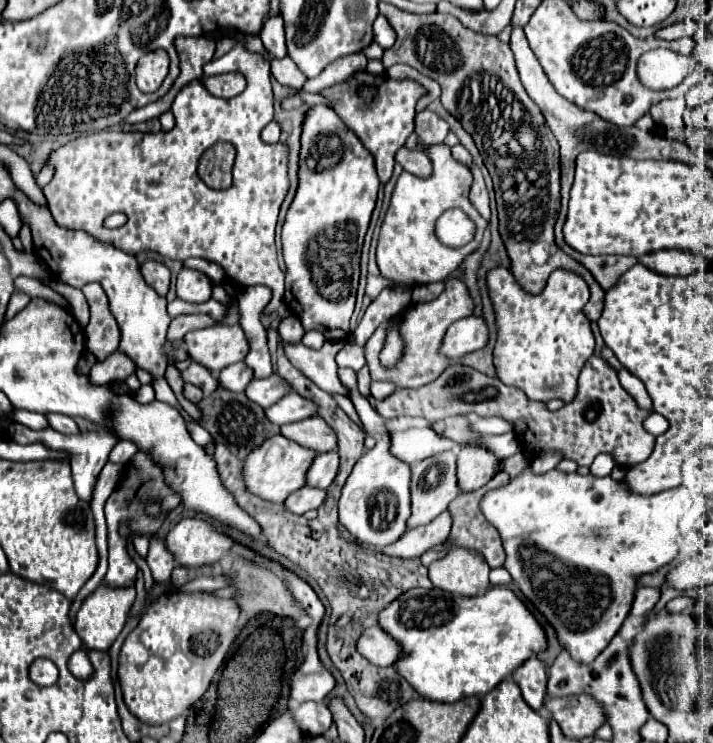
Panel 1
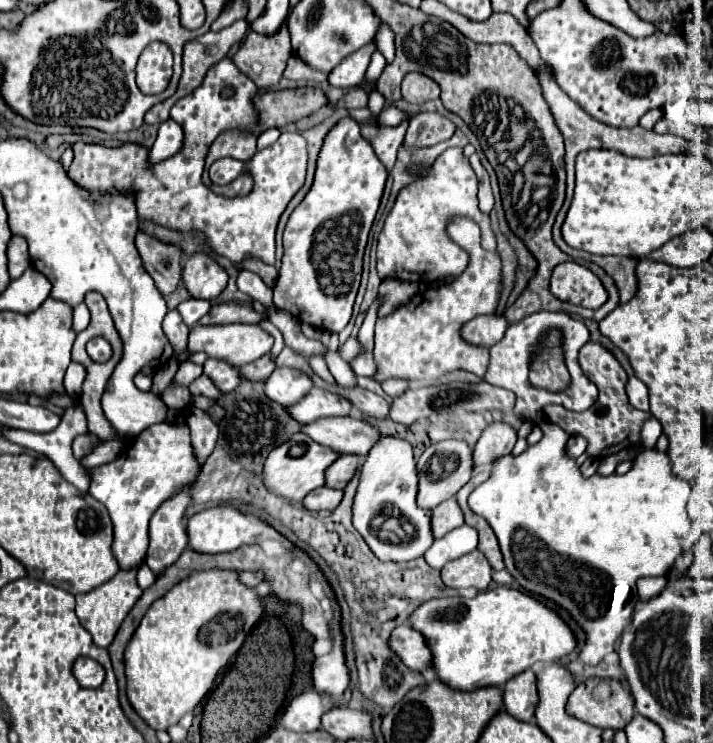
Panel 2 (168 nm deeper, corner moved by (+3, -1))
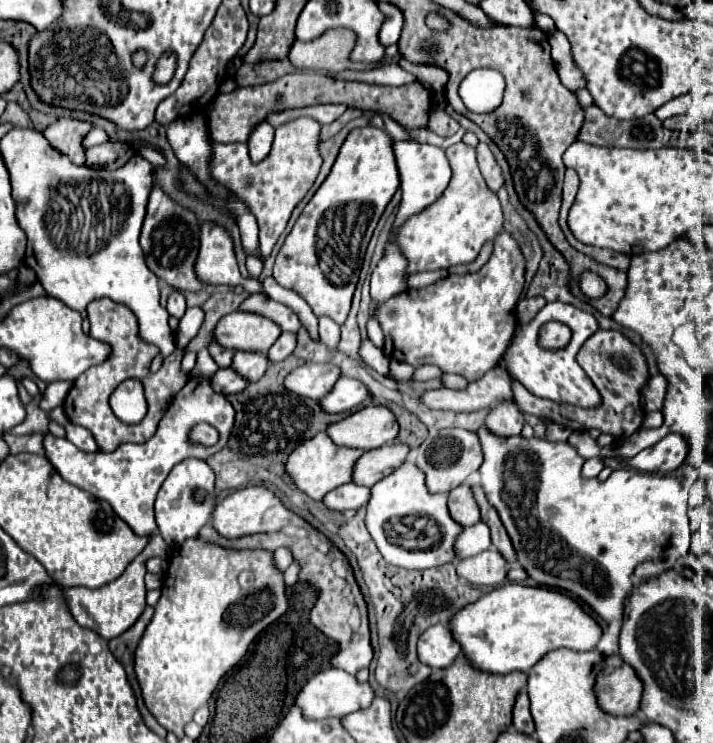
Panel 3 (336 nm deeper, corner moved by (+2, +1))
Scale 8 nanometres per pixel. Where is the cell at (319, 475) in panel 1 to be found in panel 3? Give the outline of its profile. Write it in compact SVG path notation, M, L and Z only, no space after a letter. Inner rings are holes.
M395 444L395 446L381 446L375 450L367 450L361 454L353 468L353 482L361 486L373 486L383 476L393 472L397 464L405 462L409 454L409 446Z

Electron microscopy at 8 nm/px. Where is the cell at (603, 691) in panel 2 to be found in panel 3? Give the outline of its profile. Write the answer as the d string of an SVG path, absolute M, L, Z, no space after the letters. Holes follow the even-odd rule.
M611 656L597 674L595 696L601 710L613 716L633 716L639 712L643 684L635 670L619 656Z

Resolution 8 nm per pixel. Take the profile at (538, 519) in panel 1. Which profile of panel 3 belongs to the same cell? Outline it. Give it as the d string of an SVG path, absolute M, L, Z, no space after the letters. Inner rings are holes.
M481 428L479 432L479 440L483 446L483 454L485 460L479 468L481 474L481 486L485 490L485 496L489 500L489 504L493 504L493 508L497 508L497 514L501 516L501 522L505 524L505 530L509 532L509 538L513 542L513 548L517 552L517 562L525 568L525 572L529 574L529 578L533 578L537 584L559 590L559 592L567 592L571 596L581 598L585 604L591 606L593 612L597 612L605 622L623 622L625 620L625 600L631 596L633 592L633 570L649 560L663 560L665 552L671 544L671 536L673 536L673 520L675 516L671 514L671 506L677 504L677 516L687 510L687 486L671 476L671 474L659 474L659 472L637 472L637 470L613 470L611 476L601 482L597 478L583 478L581 476L581 466L583 466L583 458L577 454L577 450L569 444L569 442L549 442L543 438L531 438L525 440L521 436L513 436L513 438L499 438L491 432L487 432L485 428Z

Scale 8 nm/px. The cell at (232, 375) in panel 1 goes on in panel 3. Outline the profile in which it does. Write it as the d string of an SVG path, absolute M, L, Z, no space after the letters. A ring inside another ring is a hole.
M283 332L277 342L269 348L267 356L269 356L269 362L281 362L285 360L295 348L295 334L289 334L289 332Z

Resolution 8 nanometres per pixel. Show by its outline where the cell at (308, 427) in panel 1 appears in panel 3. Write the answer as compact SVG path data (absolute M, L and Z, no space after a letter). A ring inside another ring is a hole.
M365 406L341 422L333 422L327 428L327 436L339 444L359 450L373 450L393 442L399 432L399 424L393 412L385 406Z

